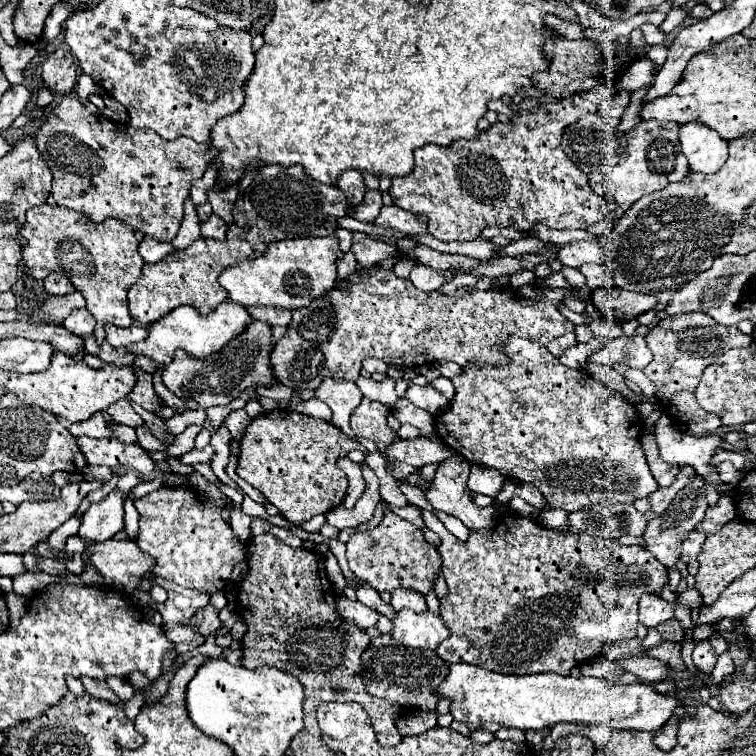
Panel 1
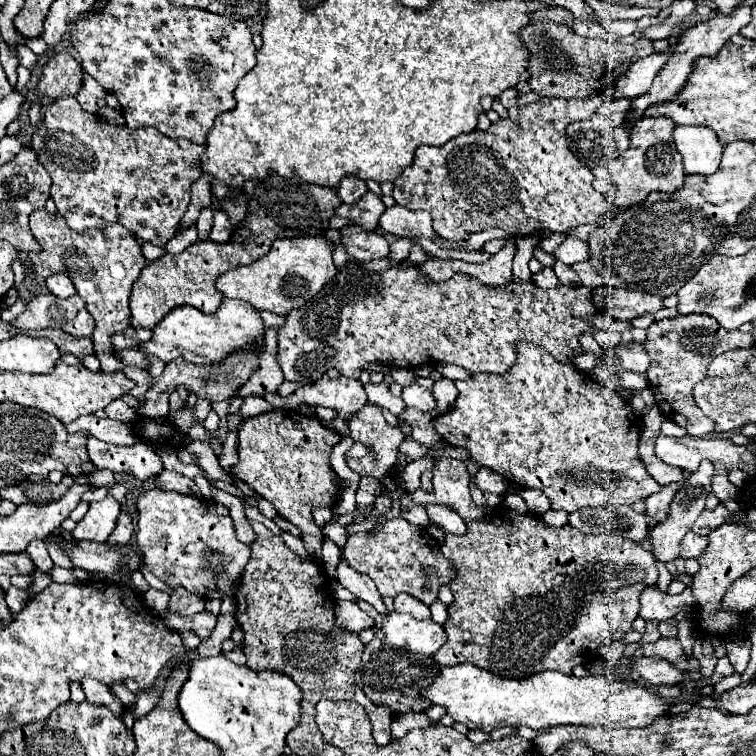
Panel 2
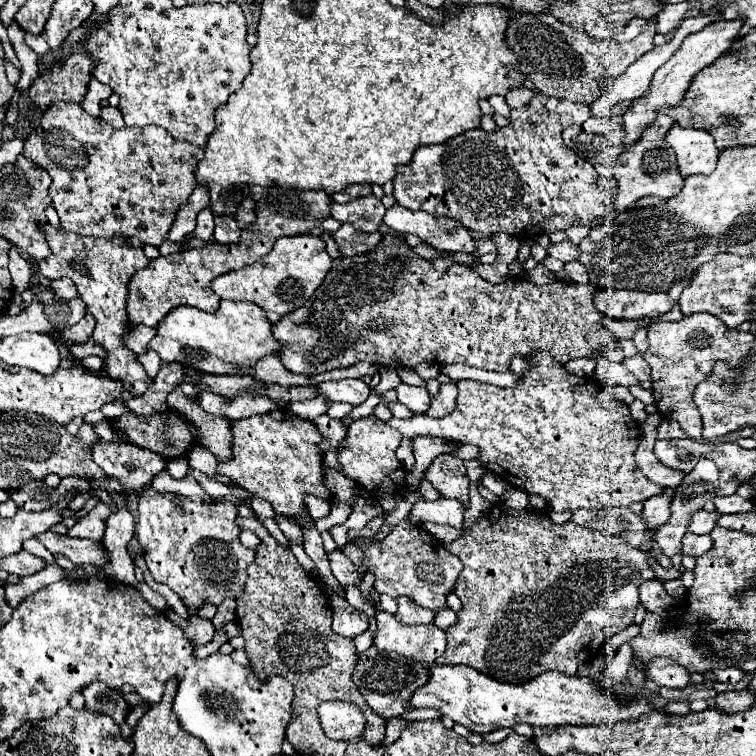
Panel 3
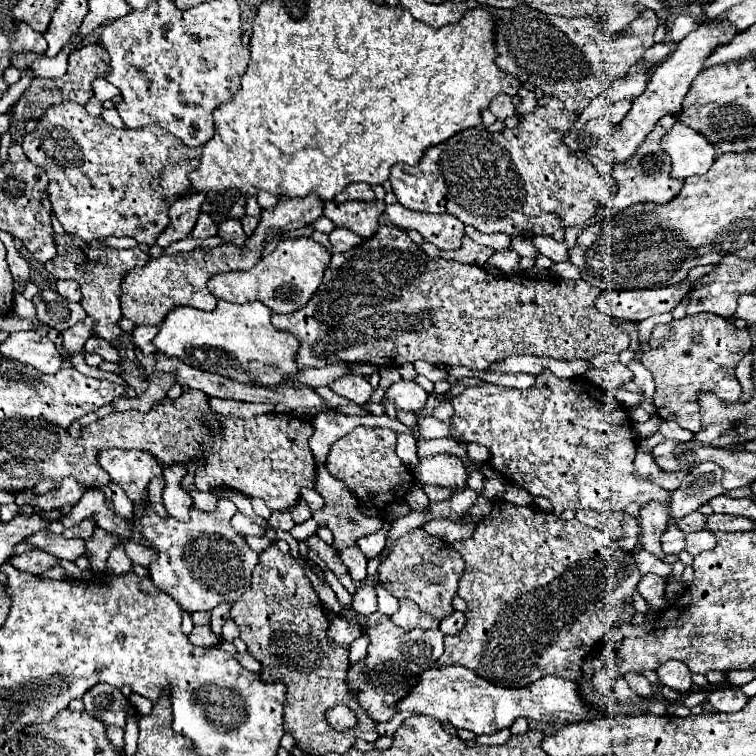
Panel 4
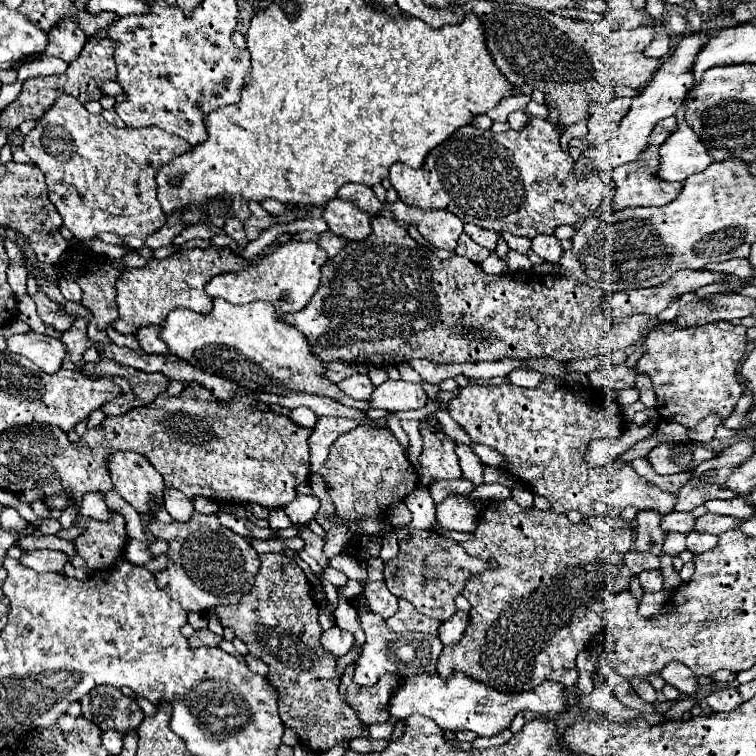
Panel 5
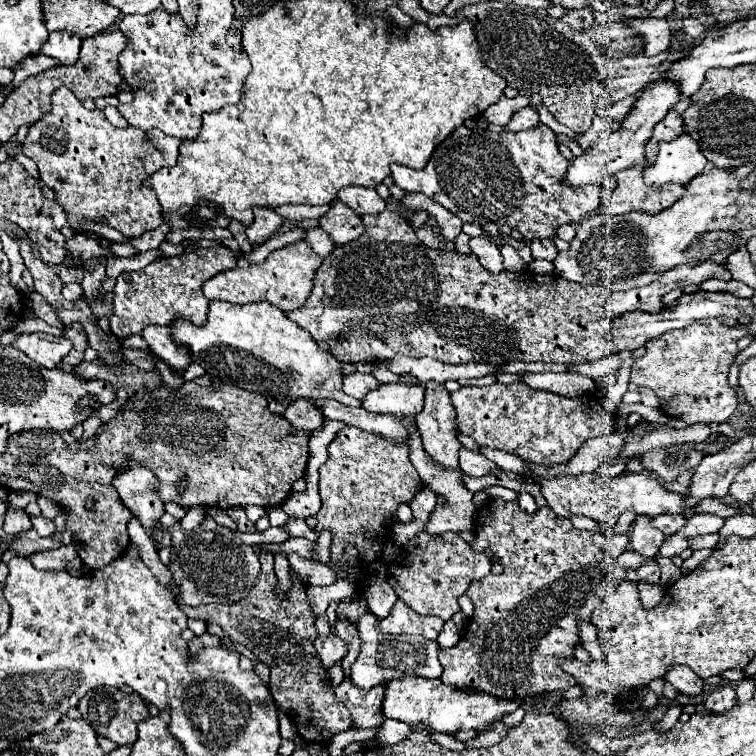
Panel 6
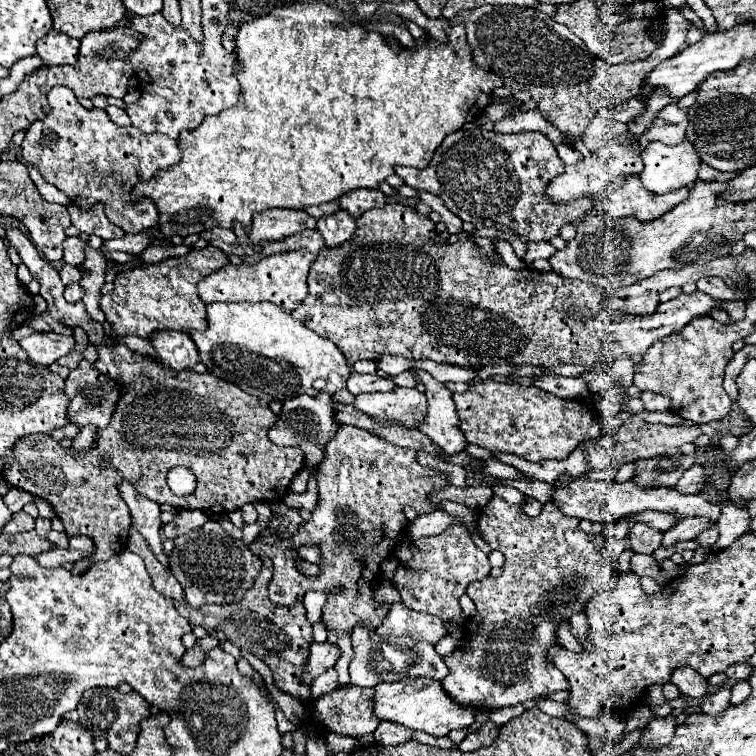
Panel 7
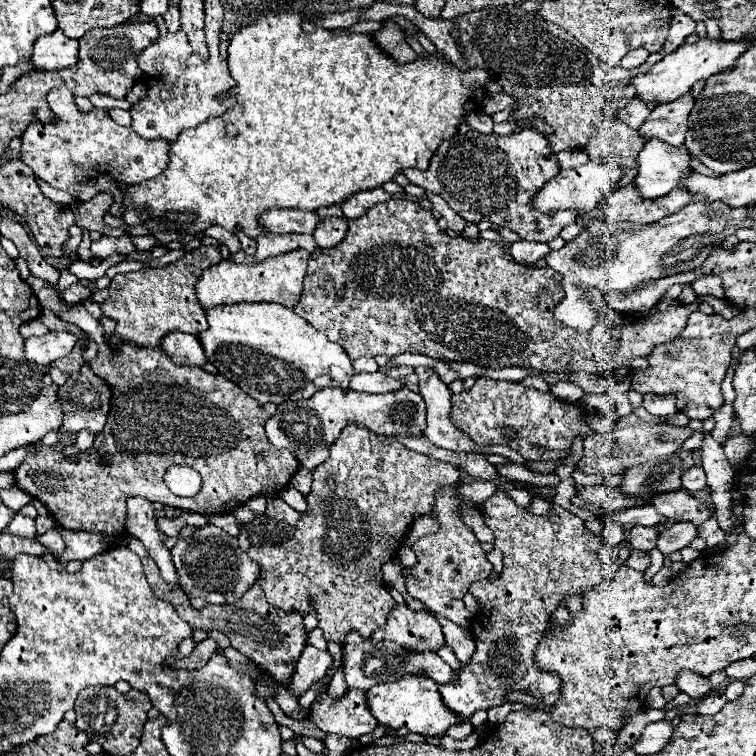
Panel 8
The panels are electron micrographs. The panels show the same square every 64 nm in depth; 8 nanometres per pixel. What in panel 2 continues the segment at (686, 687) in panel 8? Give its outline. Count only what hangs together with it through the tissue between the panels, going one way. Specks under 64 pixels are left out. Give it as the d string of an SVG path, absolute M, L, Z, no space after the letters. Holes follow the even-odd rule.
M638 658L630 666L640 672L640 676L652 686L678 686L684 682L686 672L676 670L668 660L662 658Z

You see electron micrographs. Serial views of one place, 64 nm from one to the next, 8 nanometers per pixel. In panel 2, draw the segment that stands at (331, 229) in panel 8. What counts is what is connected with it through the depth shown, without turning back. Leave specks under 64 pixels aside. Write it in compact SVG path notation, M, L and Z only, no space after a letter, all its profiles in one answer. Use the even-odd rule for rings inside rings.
M368 192L356 204L336 208L336 216L352 220L354 224L358 224L364 230L376 230L378 228L378 220L380 220L384 210L386 210L386 206L382 204L380 196Z

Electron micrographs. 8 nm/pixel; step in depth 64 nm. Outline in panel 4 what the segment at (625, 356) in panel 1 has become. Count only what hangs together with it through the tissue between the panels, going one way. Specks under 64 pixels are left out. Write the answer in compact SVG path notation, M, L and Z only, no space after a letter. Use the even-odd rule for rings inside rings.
M639 360L630 361L627 367L633 372L633 382L644 392L644 402L653 404L655 383L652 373Z

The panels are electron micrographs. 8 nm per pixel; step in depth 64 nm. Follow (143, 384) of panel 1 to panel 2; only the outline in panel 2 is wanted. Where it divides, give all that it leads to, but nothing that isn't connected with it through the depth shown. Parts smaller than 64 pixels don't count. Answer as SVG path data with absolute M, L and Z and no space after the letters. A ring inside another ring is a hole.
M40 210L30 216L30 228L32 234L38 236L42 252L30 254L30 264L34 272L42 278L48 278L56 272L64 272L70 276L70 280L76 286L76 292L86 302L86 310L96 320L94 328L94 348L96 356L101 363L101 370L105 373L124 373L130 380L136 382L136 386L130 390L130 394L138 400L144 400L146 390L150 388L152 379L146 370L136 366L127 366L116 356L116 350L112 350L112 336L116 332L122 332L130 327L130 288L136 282L140 270L146 266L146 258L142 256L142 250L124 226L108 226L104 230L88 230L88 232L72 232L68 224L64 224L62 216L52 218L46 210Z

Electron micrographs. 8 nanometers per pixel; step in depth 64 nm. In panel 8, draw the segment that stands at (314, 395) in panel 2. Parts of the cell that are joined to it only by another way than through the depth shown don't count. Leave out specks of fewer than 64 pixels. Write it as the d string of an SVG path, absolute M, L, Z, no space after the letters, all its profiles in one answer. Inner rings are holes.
M362 372L362 374L354 374L352 380L350 380L350 388L352 390L362 390L362 392L394 392L394 390L400 390L402 388L402 382L400 380L394 380L390 378L388 374L384 372Z

